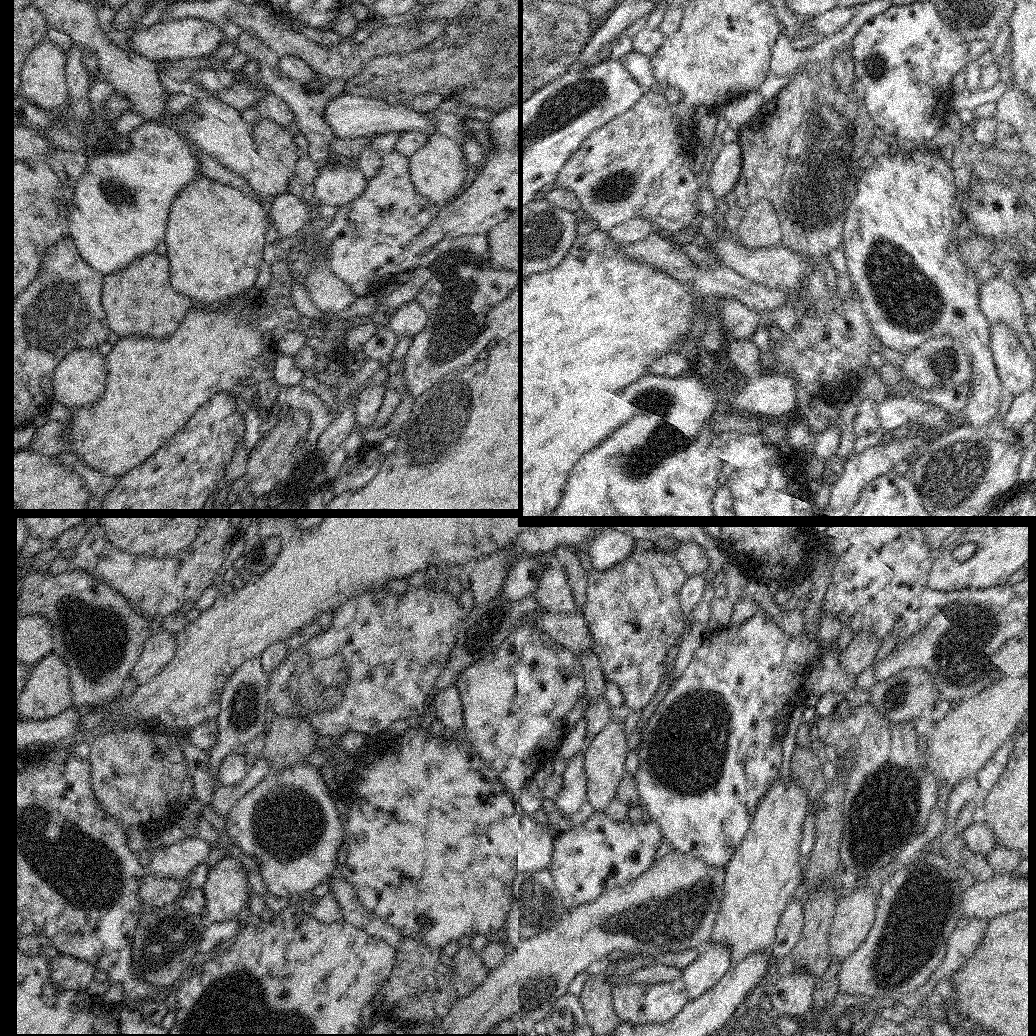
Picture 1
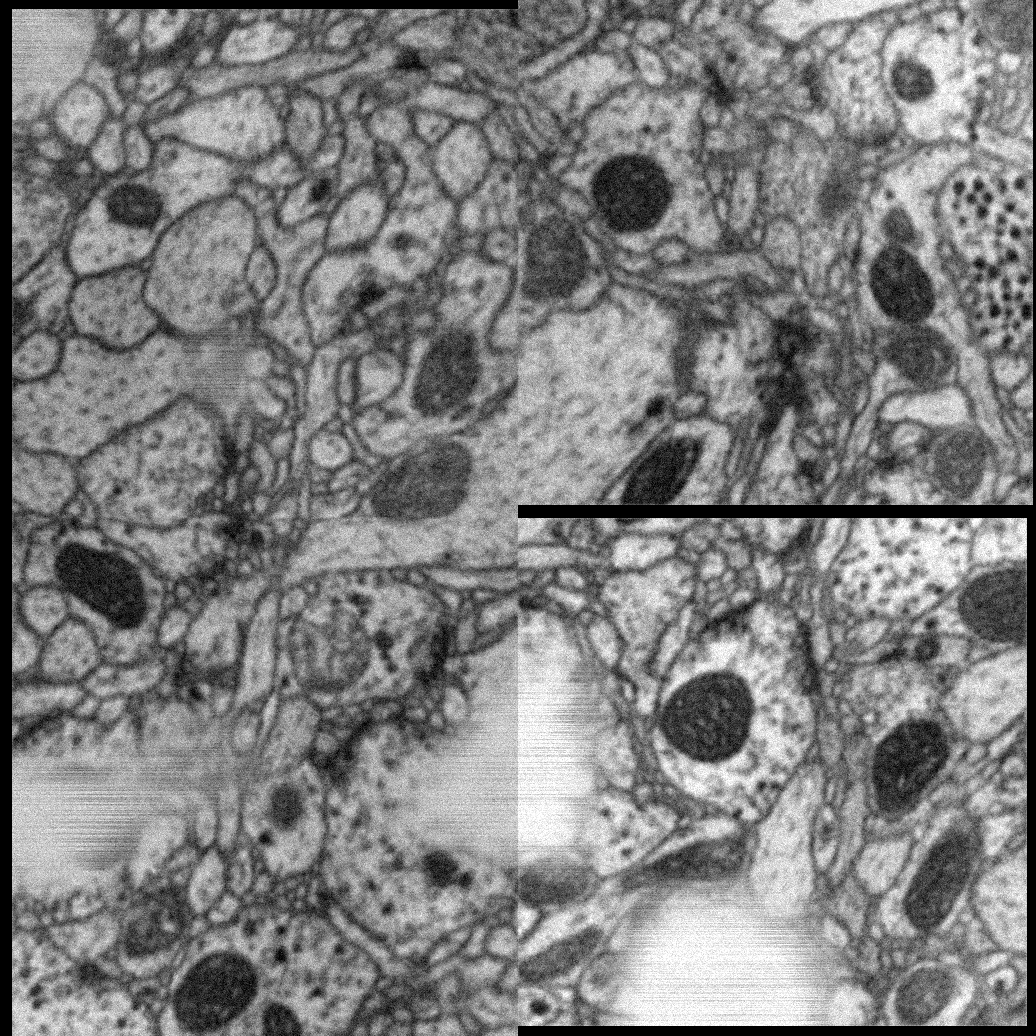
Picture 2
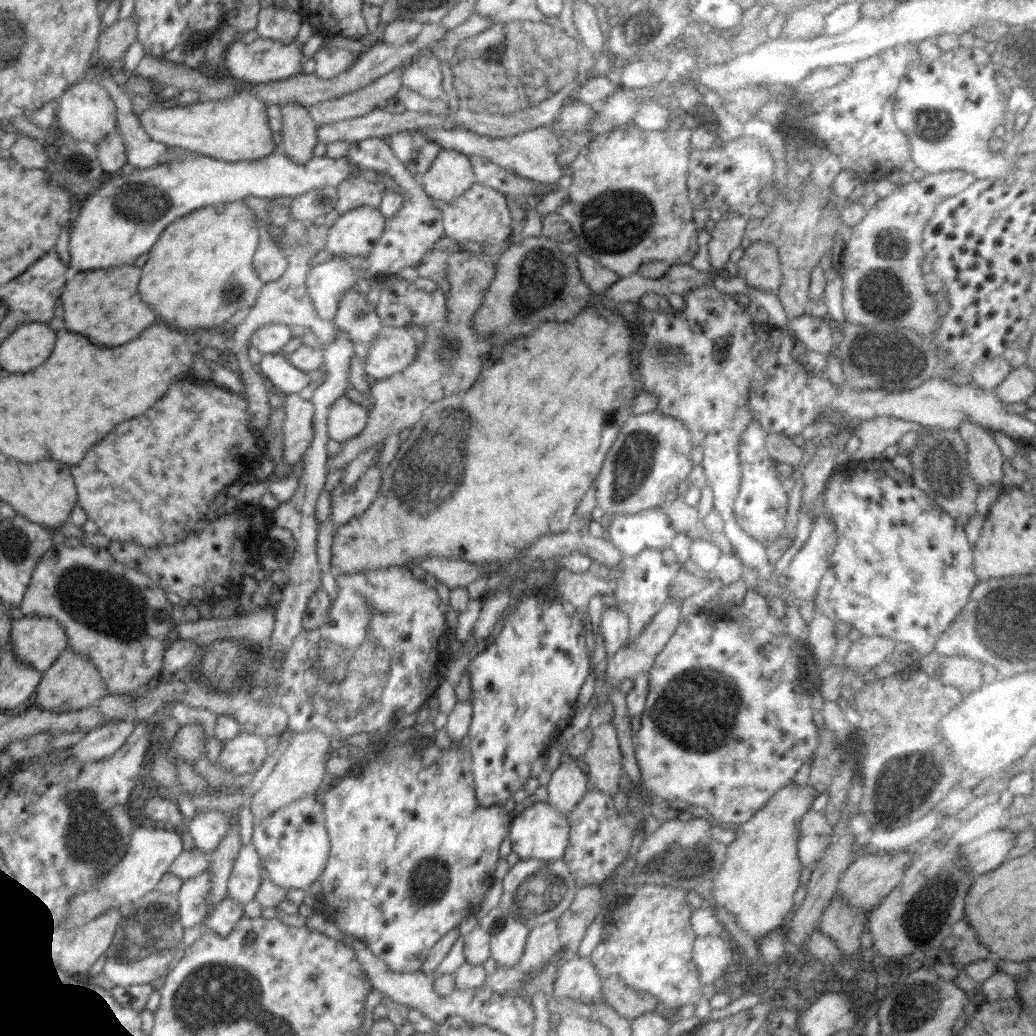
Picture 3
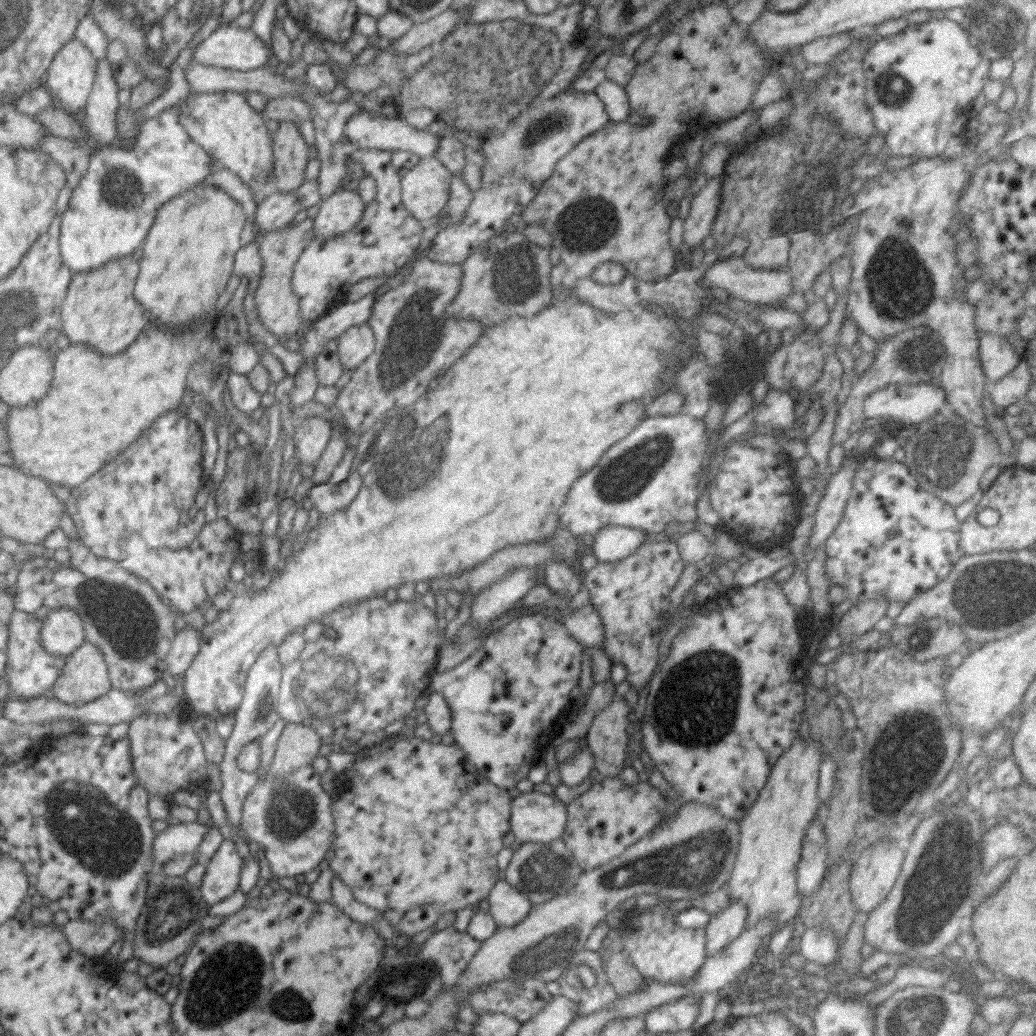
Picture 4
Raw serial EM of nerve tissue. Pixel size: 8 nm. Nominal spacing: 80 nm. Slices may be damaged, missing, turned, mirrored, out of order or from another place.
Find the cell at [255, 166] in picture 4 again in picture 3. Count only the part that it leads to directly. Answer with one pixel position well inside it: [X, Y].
[235, 129]

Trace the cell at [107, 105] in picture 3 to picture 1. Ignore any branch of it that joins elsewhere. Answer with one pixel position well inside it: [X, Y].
[44, 80]

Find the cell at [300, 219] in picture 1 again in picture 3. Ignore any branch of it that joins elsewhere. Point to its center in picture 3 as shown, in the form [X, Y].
[317, 203]

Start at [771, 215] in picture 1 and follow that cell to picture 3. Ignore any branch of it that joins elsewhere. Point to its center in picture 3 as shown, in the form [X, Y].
[759, 266]

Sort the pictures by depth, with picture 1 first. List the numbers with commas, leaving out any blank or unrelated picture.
1, 4, 2, 3

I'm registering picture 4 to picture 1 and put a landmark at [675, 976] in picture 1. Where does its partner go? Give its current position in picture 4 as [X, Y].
[696, 921]

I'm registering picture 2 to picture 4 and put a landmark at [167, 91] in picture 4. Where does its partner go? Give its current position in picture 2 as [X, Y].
[174, 109]

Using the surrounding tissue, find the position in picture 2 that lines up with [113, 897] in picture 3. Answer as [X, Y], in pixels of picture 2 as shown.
[122, 888]

